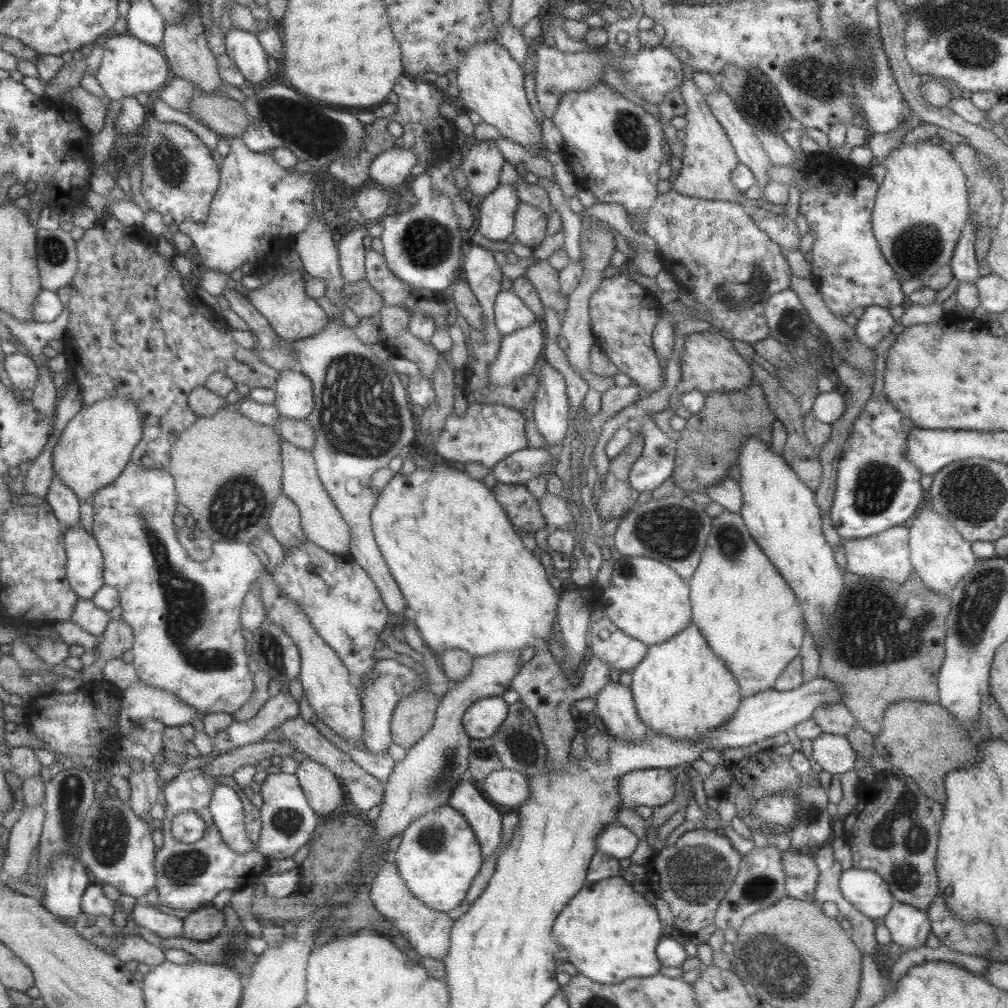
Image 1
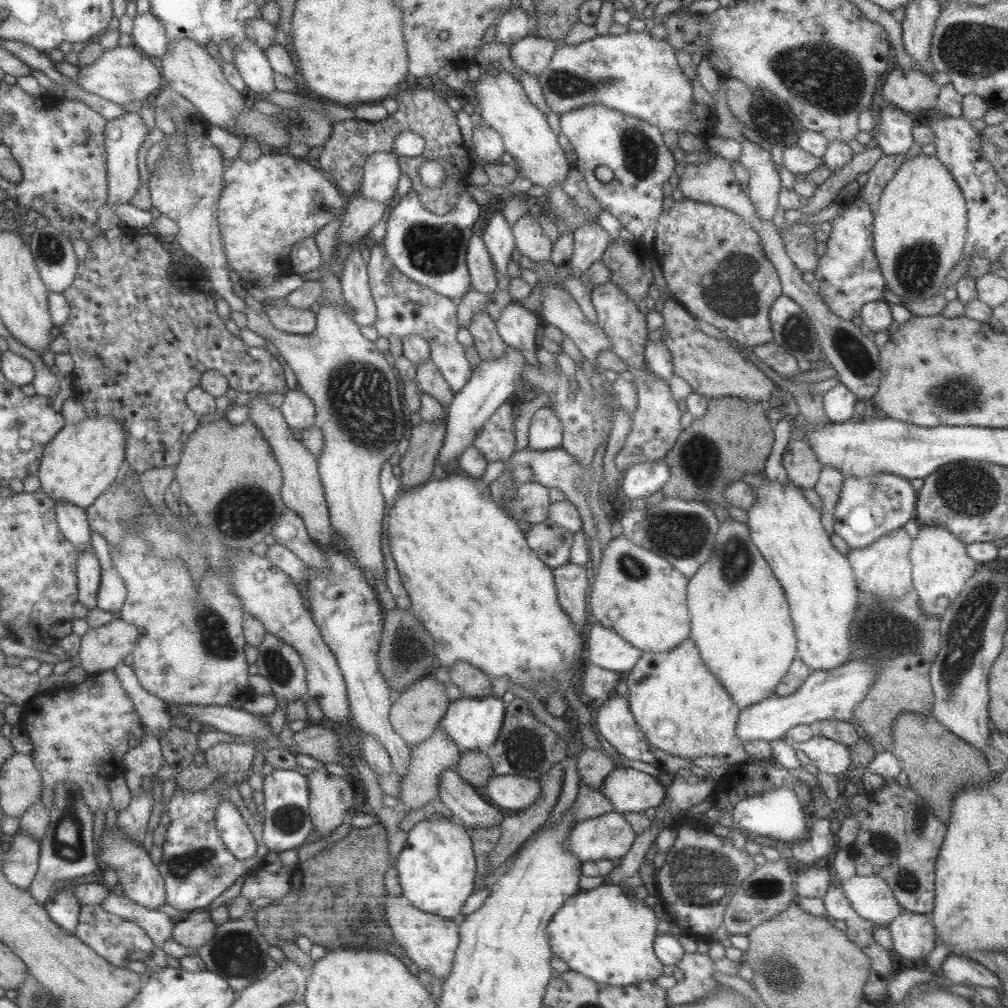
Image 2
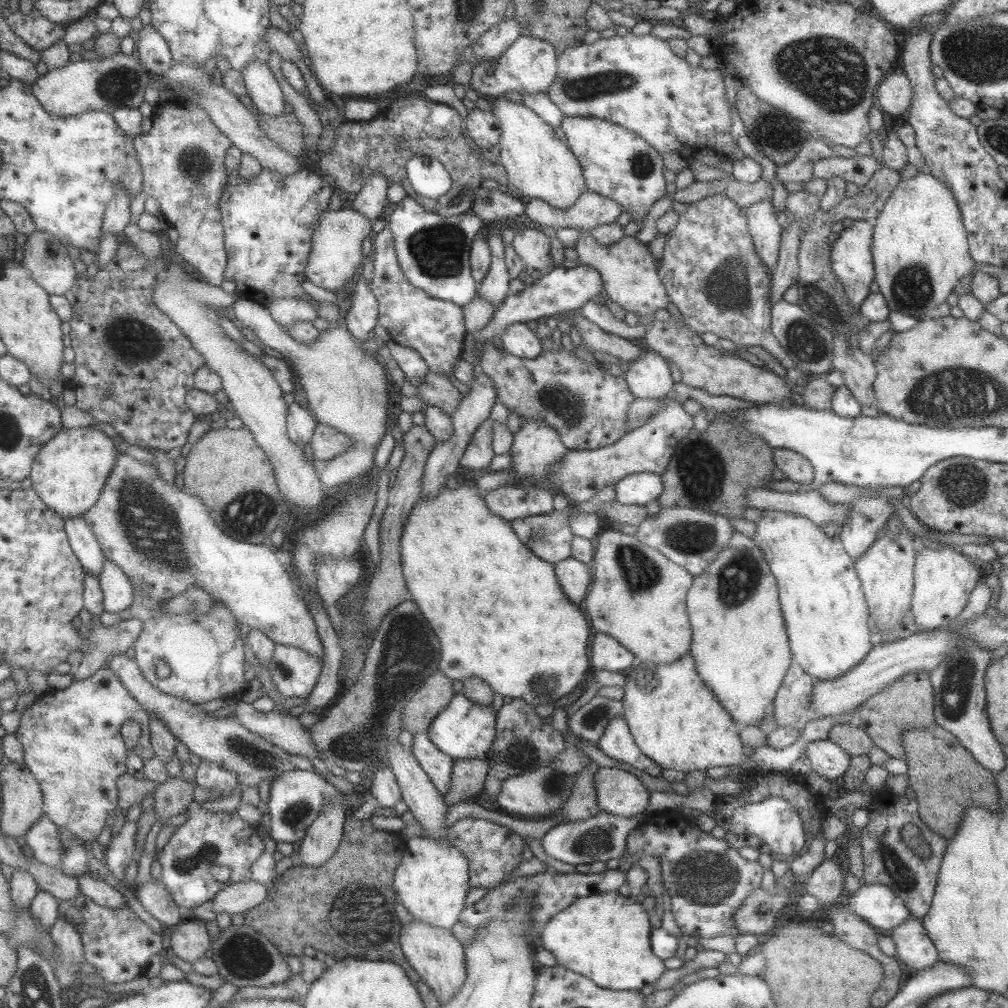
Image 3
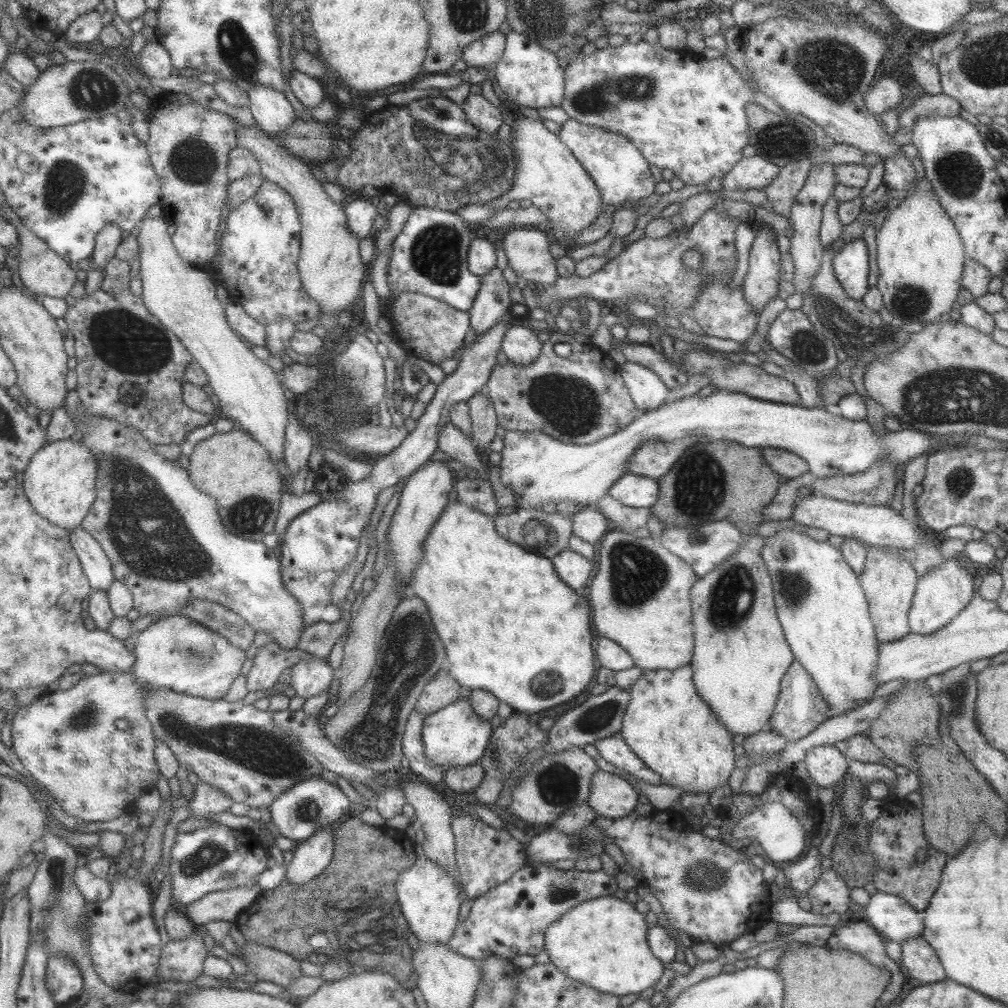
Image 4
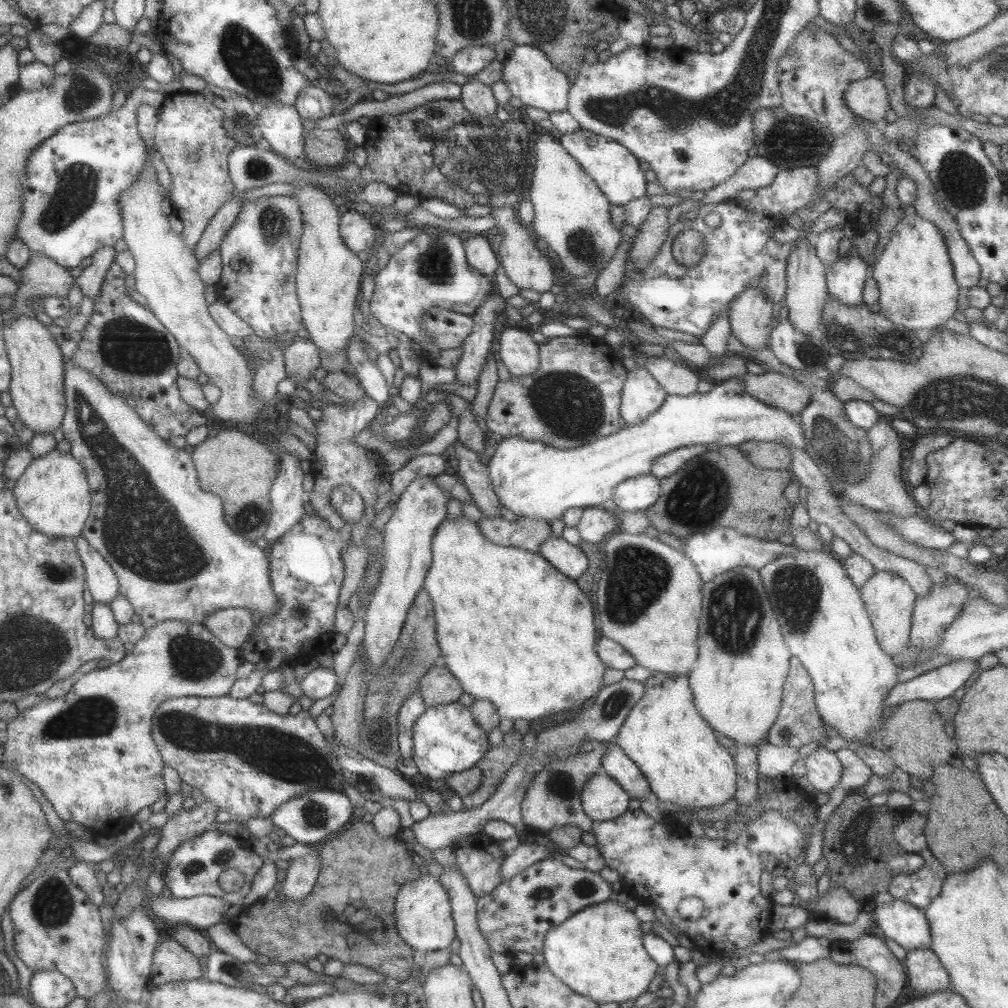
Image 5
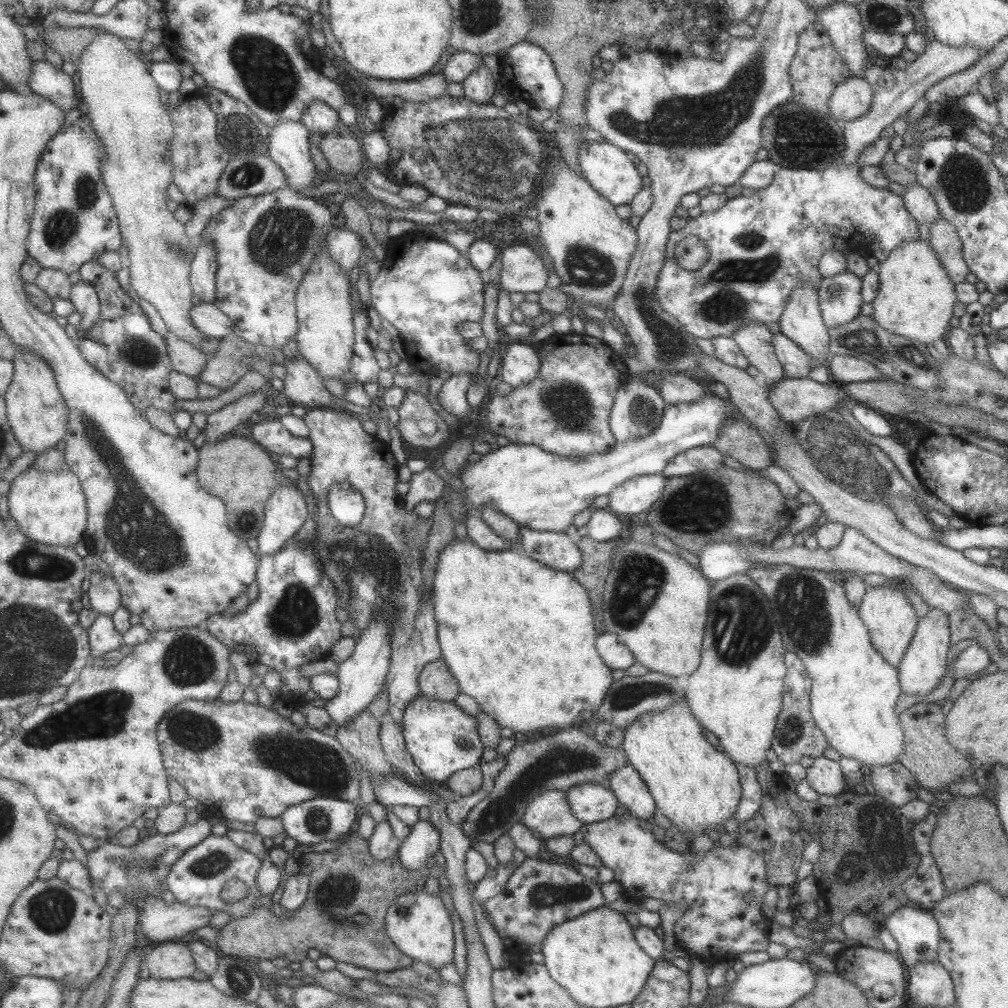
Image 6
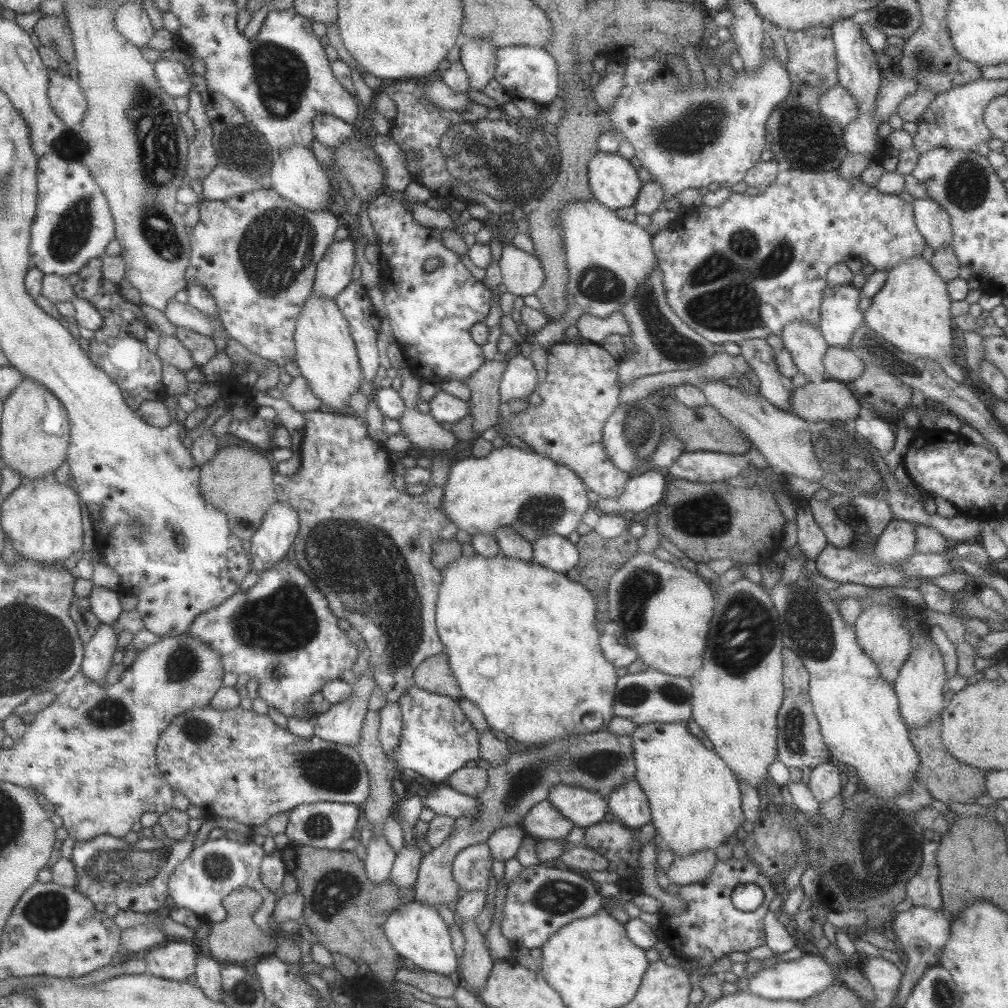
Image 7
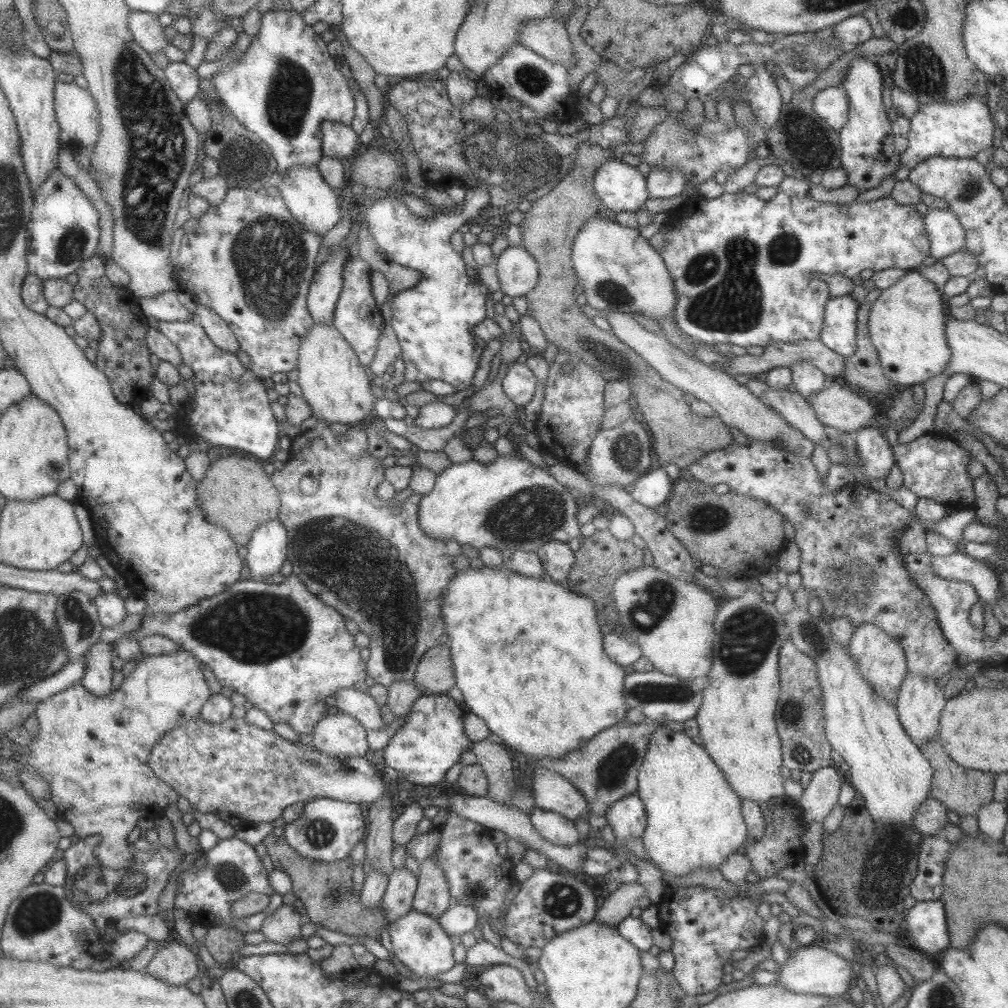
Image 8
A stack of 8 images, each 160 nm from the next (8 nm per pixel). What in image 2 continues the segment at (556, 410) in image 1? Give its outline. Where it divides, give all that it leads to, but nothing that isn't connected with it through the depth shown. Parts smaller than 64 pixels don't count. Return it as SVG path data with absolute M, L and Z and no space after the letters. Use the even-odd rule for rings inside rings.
M549 404L535 411L529 425L529 450L557 449L562 444L562 426Z

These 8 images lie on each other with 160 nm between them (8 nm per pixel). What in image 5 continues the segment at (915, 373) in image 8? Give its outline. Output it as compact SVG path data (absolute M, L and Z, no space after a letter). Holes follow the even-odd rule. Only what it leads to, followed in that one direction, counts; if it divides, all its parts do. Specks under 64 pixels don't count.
M918 214L915 217L901 217L894 226L889 241L872 266L871 276L879 292L879 314L897 327L911 332L937 332L957 311L960 286L955 282L944 238L934 224L923 220Z

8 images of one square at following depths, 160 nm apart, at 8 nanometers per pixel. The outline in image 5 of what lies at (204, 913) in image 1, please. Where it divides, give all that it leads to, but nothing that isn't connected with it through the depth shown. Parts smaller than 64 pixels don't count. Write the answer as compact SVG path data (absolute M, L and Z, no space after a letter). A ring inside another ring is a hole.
M175 939L161 942L155 947L150 964L150 985L199 978L202 978L202 972L198 957L185 950Z

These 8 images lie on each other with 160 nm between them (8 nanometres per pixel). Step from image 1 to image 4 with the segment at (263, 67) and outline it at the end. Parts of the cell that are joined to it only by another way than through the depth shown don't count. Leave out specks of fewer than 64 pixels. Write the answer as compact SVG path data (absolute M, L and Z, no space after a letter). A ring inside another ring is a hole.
M256 86L247 92L249 110L255 125L274 140L292 125L296 118L291 104L287 102L282 91Z

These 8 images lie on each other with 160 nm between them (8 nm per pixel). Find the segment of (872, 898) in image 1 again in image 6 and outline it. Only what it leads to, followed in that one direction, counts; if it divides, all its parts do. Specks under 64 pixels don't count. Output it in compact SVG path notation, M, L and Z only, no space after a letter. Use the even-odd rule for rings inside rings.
M916 906L898 907L884 918L883 926L898 944L897 955L905 968L938 957L939 925L929 911Z

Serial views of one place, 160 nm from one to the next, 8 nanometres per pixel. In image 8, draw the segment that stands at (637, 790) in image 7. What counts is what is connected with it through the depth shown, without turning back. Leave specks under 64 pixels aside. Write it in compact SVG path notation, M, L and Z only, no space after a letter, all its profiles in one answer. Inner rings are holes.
M636 793L623 796L609 805L605 819L615 838L623 843L641 837L646 825L646 813Z

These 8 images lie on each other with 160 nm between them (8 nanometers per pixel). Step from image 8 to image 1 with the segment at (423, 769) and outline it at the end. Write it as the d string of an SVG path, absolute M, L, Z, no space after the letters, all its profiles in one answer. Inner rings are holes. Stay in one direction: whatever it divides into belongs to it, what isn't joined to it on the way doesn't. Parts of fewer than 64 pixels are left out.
M500 695L480 698L465 709L462 727L470 739L483 740L501 726L507 713L508 705Z

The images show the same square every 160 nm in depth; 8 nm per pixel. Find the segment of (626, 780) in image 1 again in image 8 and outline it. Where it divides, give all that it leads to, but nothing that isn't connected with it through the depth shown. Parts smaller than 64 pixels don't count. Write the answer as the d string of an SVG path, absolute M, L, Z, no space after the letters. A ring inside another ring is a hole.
M535 767L532 778L534 807L552 811L568 820L588 817L589 809L583 795L563 776Z

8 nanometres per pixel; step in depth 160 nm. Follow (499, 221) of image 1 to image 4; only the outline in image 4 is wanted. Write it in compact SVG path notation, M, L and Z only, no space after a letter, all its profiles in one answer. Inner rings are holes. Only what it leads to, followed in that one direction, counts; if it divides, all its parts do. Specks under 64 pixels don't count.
M493 267L480 280L480 287L468 311L469 325L475 338L489 331L509 313L510 287L497 267Z

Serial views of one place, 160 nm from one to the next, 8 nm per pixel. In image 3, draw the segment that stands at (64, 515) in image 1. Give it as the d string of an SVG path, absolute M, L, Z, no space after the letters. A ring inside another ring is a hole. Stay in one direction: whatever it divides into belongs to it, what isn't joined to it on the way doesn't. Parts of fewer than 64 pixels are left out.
M82 516L66 518L64 531L84 573L98 576L104 565L103 551L84 518Z

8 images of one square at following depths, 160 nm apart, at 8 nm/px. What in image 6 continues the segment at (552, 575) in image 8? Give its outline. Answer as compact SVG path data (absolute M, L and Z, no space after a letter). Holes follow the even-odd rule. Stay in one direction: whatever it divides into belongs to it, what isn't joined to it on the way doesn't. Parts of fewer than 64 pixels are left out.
M520 526L520 544L525 554L547 568L571 574L582 563L575 541L562 532L538 531Z

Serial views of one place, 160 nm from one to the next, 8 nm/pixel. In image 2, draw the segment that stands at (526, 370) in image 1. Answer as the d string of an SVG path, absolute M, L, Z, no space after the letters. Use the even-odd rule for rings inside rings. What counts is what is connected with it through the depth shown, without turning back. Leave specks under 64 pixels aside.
M505 346L505 352L495 361L481 361L472 371L469 380L456 393L446 406L445 438L439 448L435 464L440 467L455 460L465 448L471 447L473 438L483 426L483 423L511 396L517 382L521 382L521 370L527 366L520 352Z

